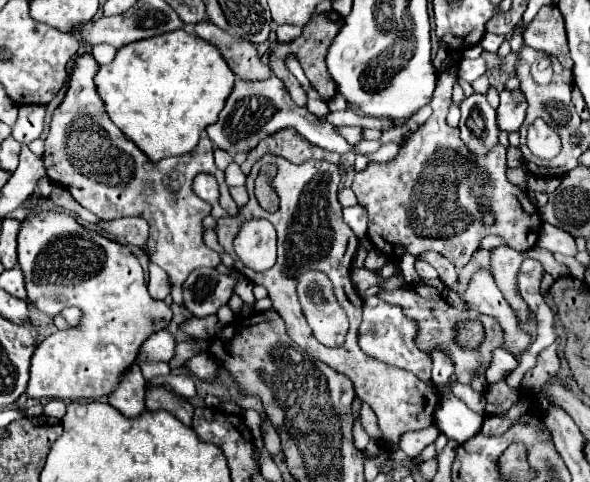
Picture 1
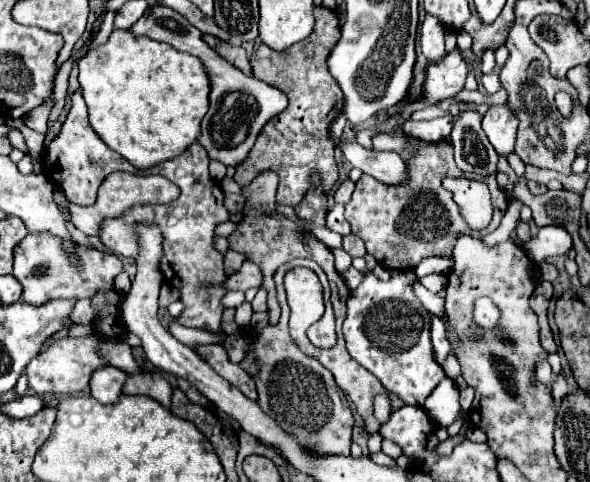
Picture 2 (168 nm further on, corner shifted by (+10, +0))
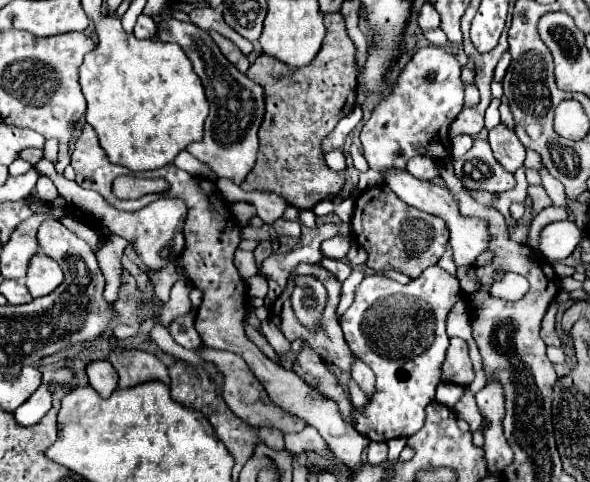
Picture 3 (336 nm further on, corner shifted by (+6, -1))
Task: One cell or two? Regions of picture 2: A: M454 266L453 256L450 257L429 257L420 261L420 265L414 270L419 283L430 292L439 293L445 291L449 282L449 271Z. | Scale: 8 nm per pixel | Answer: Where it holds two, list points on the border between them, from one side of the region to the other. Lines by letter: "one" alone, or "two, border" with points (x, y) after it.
A: two, border (448, 273), (445, 271), (434, 271), (427, 273), (419, 279)

